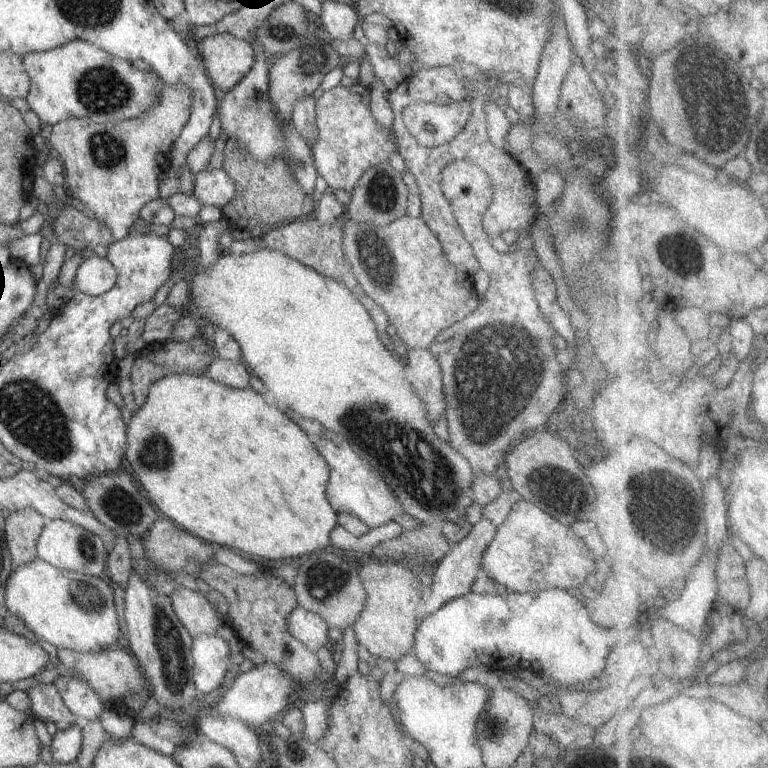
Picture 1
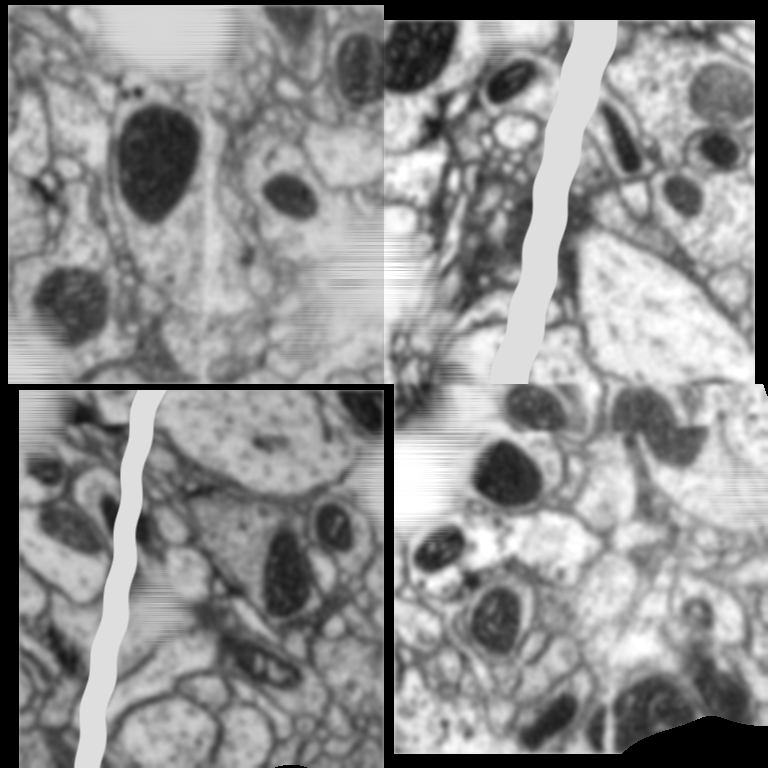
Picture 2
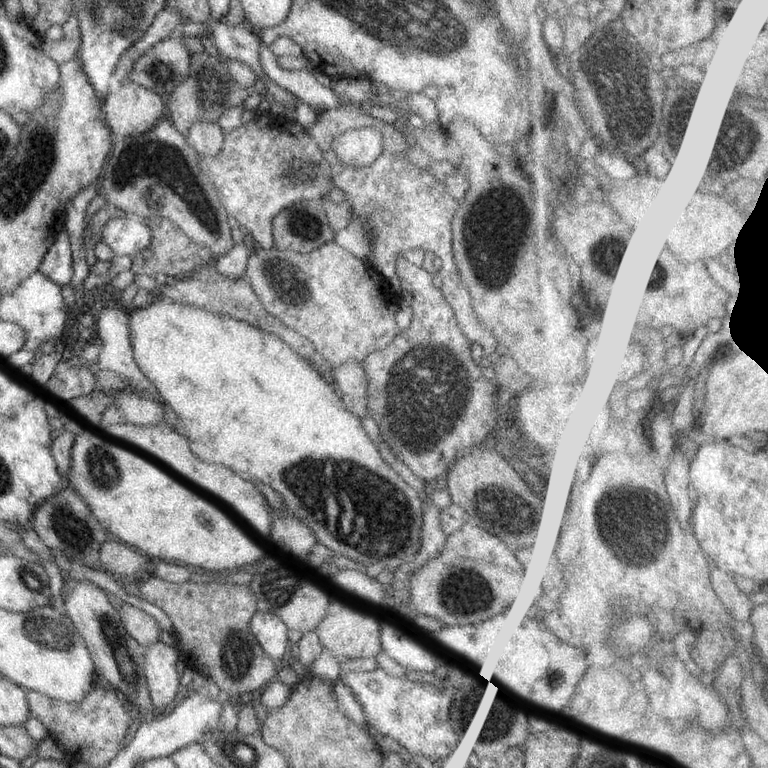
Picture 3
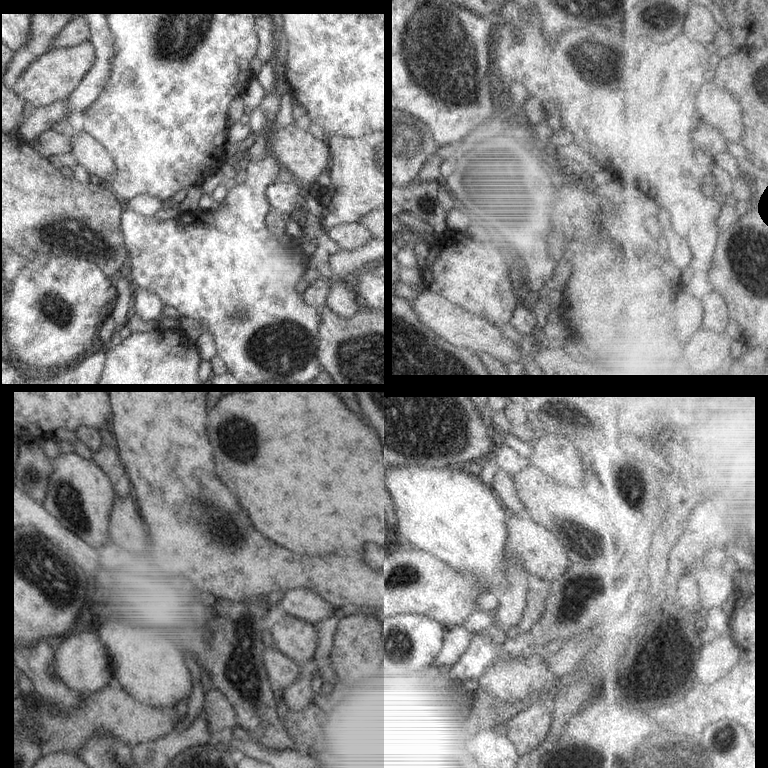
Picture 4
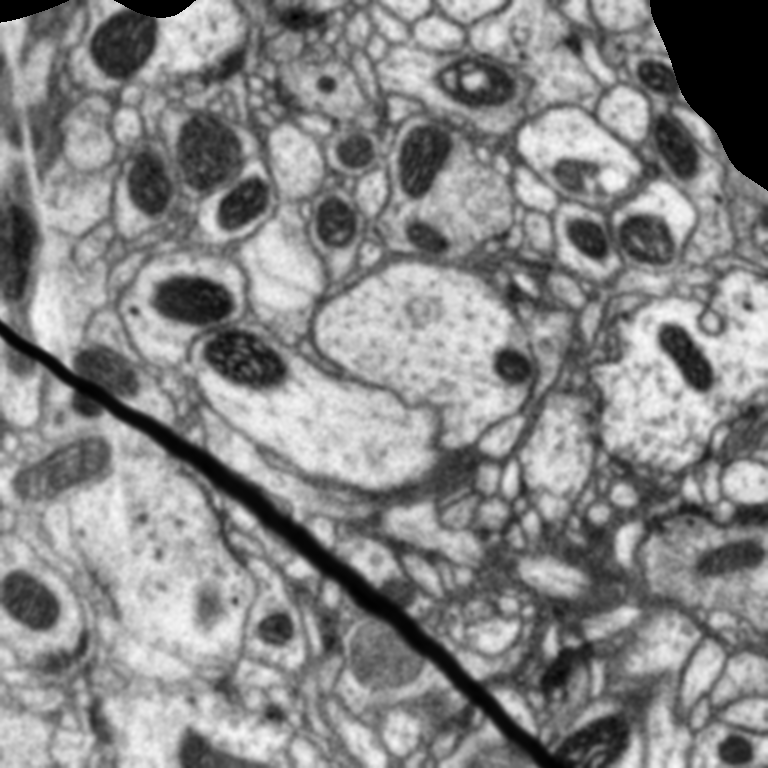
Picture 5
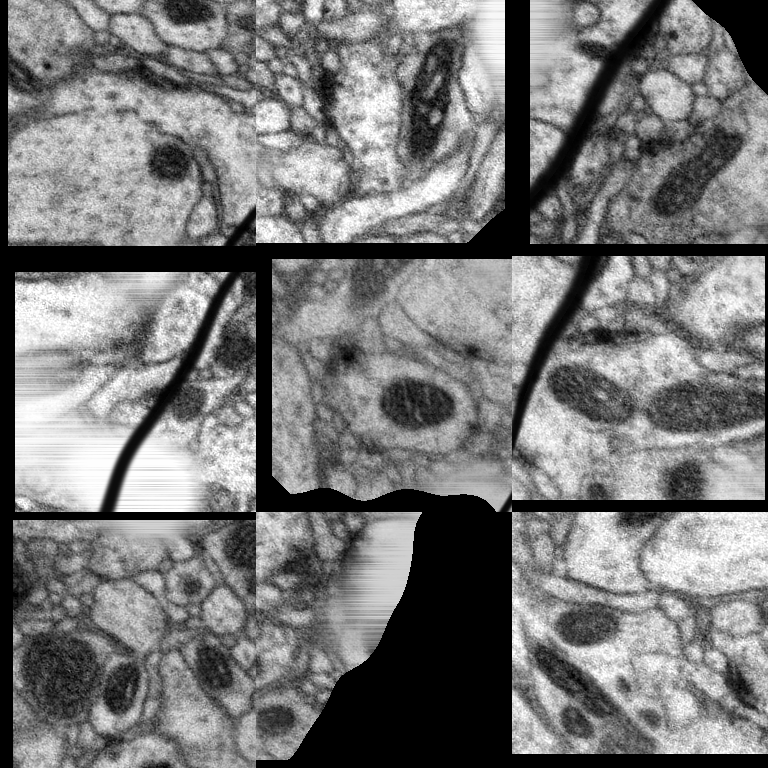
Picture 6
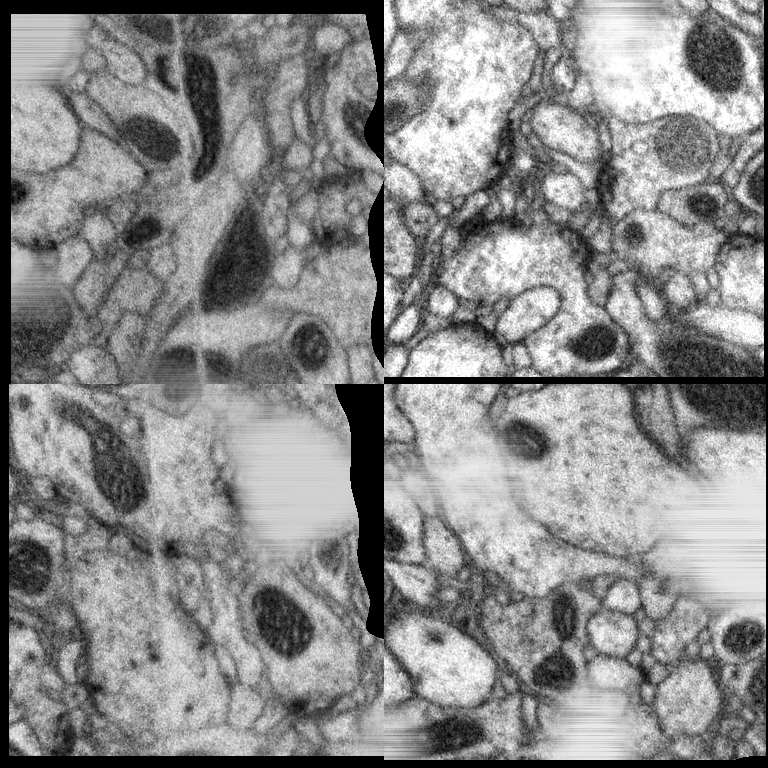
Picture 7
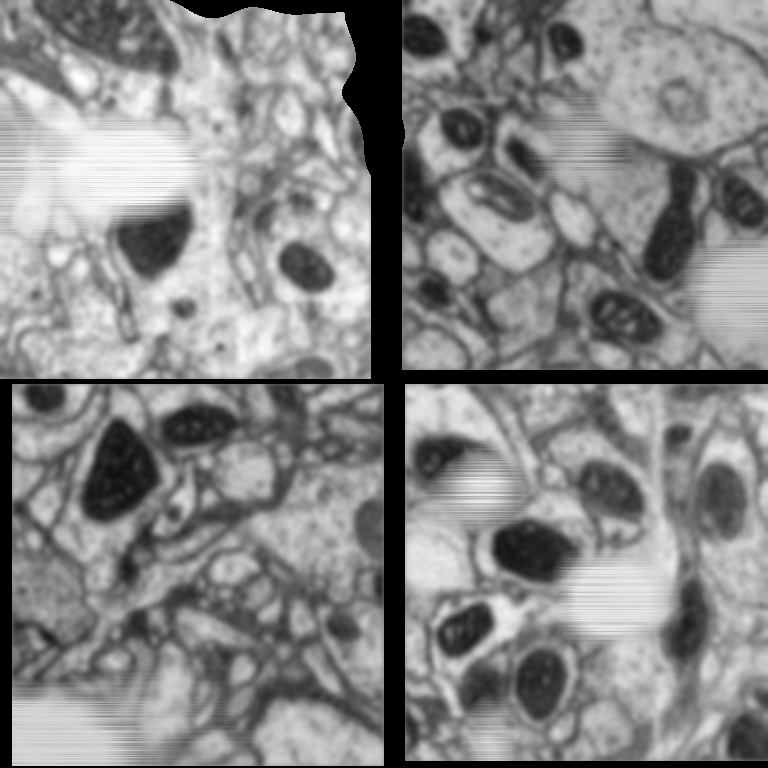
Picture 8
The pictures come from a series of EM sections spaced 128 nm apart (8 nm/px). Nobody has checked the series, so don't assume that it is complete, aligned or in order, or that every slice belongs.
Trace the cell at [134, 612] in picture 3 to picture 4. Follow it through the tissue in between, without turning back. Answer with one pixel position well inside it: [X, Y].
[128, 530]

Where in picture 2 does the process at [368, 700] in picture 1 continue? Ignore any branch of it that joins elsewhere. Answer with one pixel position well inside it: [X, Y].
[362, 677]

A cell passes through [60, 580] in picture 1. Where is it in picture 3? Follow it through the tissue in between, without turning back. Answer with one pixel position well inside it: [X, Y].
[43, 651]

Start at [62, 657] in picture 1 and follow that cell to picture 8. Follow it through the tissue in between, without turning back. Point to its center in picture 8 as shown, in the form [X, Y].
[525, 309]

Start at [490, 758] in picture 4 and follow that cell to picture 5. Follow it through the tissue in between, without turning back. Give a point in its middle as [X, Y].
[126, 126]

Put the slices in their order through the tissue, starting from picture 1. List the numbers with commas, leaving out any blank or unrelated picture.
1, 3, 2, 8, 5, 6, 7, 4

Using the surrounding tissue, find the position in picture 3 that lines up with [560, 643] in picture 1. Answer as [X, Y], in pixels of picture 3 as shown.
[528, 673]

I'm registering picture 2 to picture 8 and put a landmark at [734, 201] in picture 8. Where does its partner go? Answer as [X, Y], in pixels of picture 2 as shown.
[334, 539]

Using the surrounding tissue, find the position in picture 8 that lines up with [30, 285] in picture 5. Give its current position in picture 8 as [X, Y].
[681, 590]

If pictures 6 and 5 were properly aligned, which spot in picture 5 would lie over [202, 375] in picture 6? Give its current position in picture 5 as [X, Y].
[429, 578]

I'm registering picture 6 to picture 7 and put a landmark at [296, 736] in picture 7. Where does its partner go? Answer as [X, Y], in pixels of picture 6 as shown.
[325, 331]

